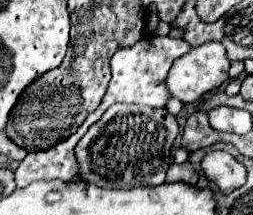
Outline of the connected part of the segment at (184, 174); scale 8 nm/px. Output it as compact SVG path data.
M186 161L186 163L182 163L182 165L172 163L172 165L168 167L166 181L188 181L188 183L196 183L196 181L198 181L198 173L194 171L194 167L192 167L190 161Z

